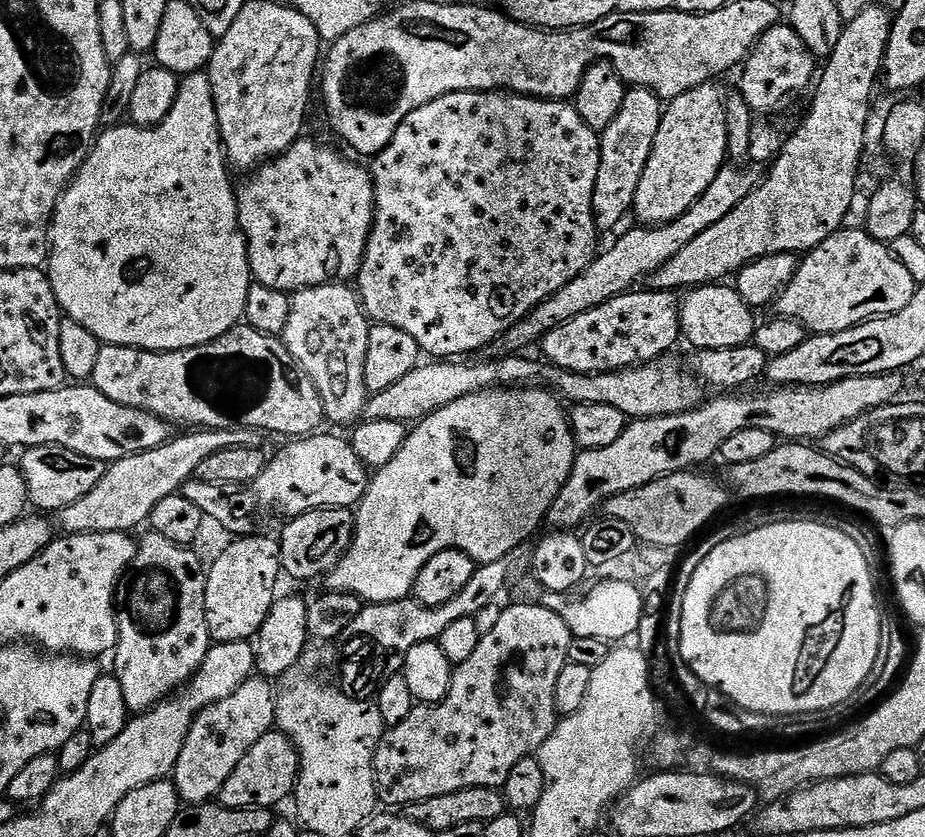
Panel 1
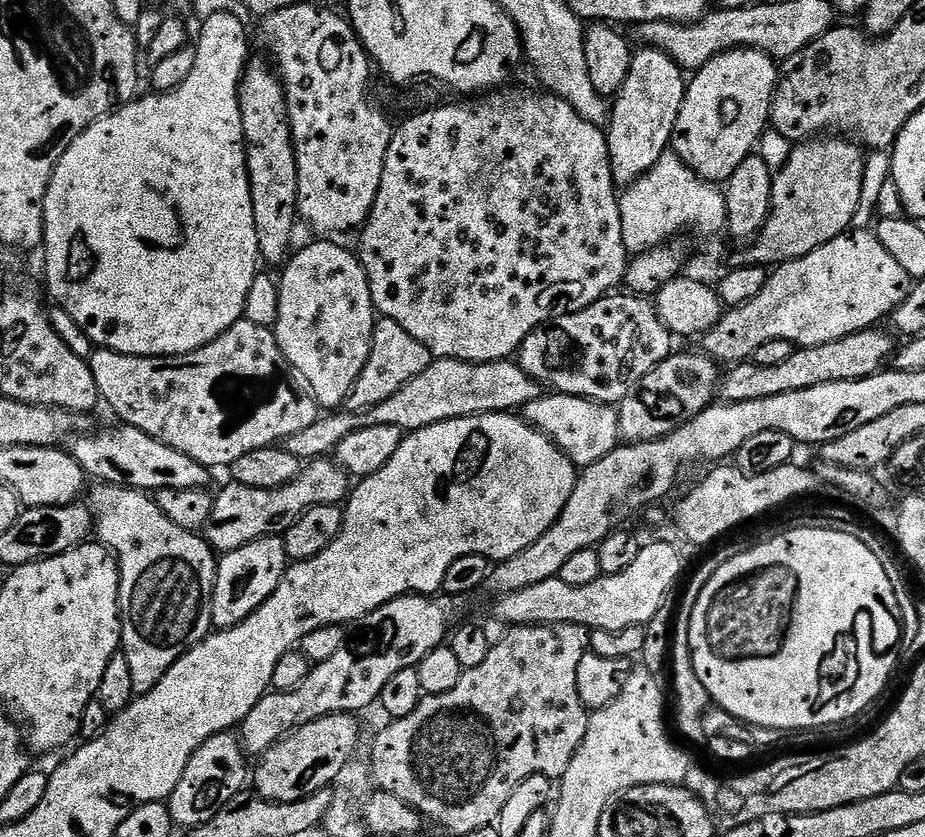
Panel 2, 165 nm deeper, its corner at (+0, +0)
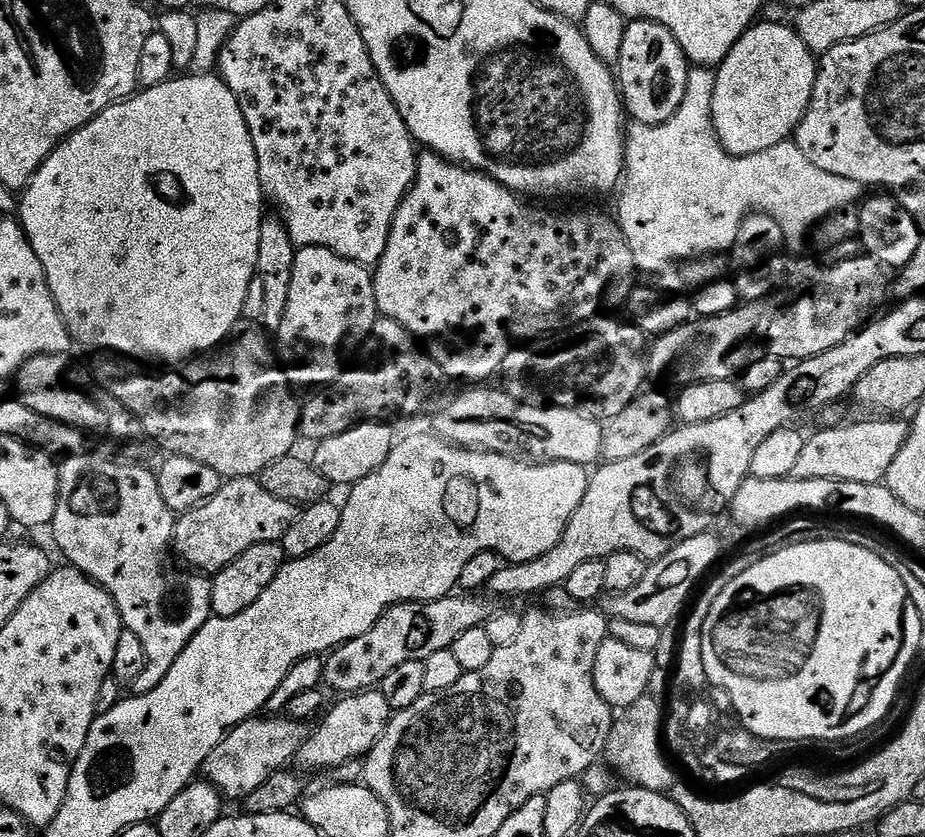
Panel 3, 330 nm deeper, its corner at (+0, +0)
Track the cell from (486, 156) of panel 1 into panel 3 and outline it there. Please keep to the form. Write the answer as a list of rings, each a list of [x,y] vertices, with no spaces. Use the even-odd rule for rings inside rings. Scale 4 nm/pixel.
[[[425,151],[416,161],[416,177],[412,189],[402,198],[394,214],[386,250],[380,263],[374,268],[376,310],[381,317],[398,321],[410,335],[421,341],[432,361],[440,367],[441,373],[447,379],[449,376],[452,380],[472,380],[468,382],[491,381],[488,379],[503,369],[504,359],[509,356],[517,342],[524,342],[541,334],[552,334],[565,326],[593,319],[601,315],[603,308],[600,307],[603,304],[608,304],[611,300],[623,301],[637,283],[634,254],[630,254],[630,246],[615,215],[607,216],[604,212],[547,212],[544,208],[531,208],[528,204],[531,203],[525,202],[517,193],[502,186],[484,172],[445,160],[435,152]]]

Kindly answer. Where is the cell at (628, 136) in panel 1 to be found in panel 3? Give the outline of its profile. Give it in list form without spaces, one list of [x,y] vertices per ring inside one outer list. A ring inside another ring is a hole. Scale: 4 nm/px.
[[[653,20],[629,21],[626,35],[622,38],[622,54],[616,65],[616,76],[621,97],[624,101],[624,110],[629,117],[632,116],[637,125],[664,124],[682,106],[682,98],[686,98],[686,86],[690,74],[690,65],[685,58],[681,44],[673,36],[673,32]]]

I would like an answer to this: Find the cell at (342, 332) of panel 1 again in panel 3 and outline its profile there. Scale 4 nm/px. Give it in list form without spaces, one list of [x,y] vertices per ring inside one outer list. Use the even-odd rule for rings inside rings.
[[[300,248],[294,258],[286,314],[282,314],[282,326],[274,333],[274,344],[289,381],[297,389],[316,390],[337,380],[349,363],[348,355],[355,348],[357,351],[368,339],[376,319],[376,282],[373,273],[365,265],[342,258],[334,254],[334,250]]]

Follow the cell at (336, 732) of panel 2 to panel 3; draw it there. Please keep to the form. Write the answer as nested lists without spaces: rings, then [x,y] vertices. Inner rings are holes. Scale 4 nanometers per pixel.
[[[378,690],[348,694],[337,700],[340,701],[333,706],[332,713],[330,708],[327,715],[315,725],[317,728],[311,729],[306,743],[300,747],[298,764],[302,767],[335,770],[339,764],[367,757],[368,751],[388,729],[388,722],[394,715],[386,698],[382,698]]]

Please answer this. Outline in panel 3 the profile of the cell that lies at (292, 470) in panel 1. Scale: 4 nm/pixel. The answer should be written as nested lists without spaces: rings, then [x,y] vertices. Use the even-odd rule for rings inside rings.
[[[228,478],[221,483],[214,498],[191,508],[177,519],[172,546],[175,555],[180,555],[189,569],[200,574],[215,574],[250,550],[250,546],[283,541],[286,530],[296,520],[297,511],[297,505],[274,498],[274,494],[260,485],[259,479]]]

